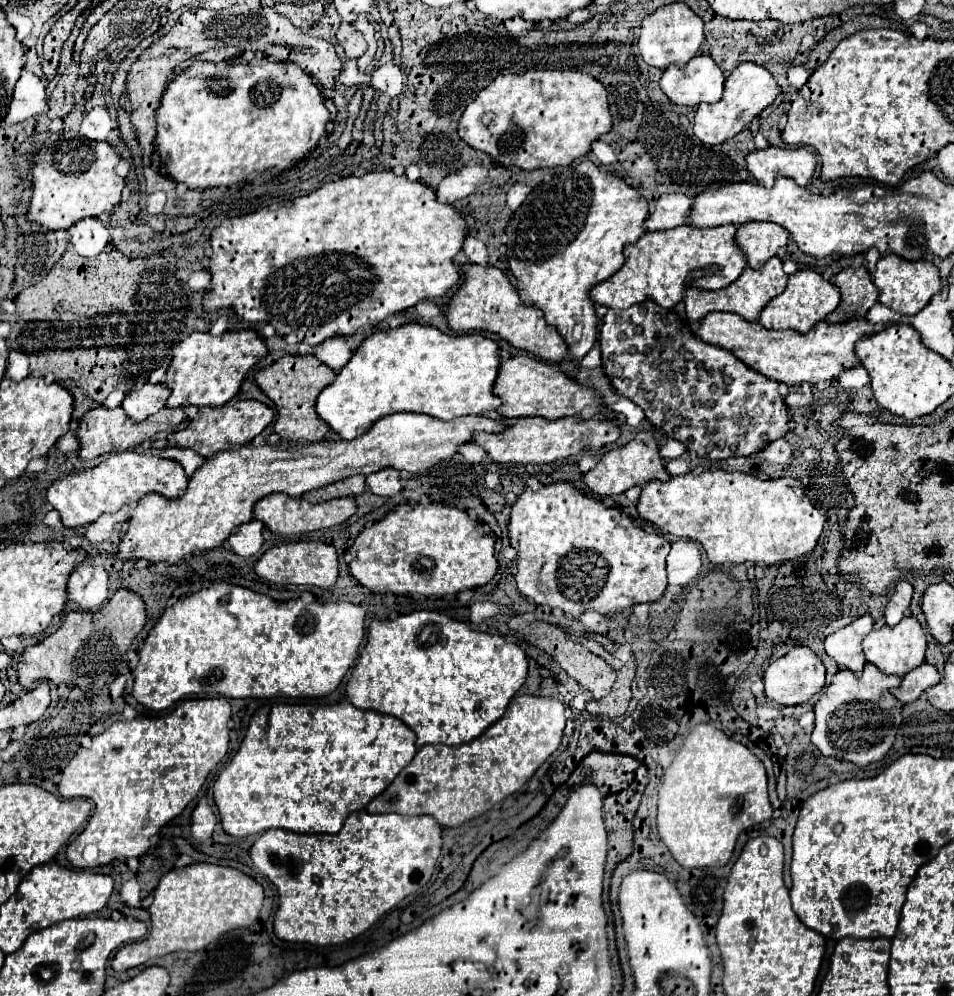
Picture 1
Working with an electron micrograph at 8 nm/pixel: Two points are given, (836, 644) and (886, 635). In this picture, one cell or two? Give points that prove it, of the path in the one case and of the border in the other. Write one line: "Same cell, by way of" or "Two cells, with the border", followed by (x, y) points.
Two cells, with the border (867, 663), (866, 657), (863, 653), (862, 642), (864, 641), (864, 638), (873, 630)

